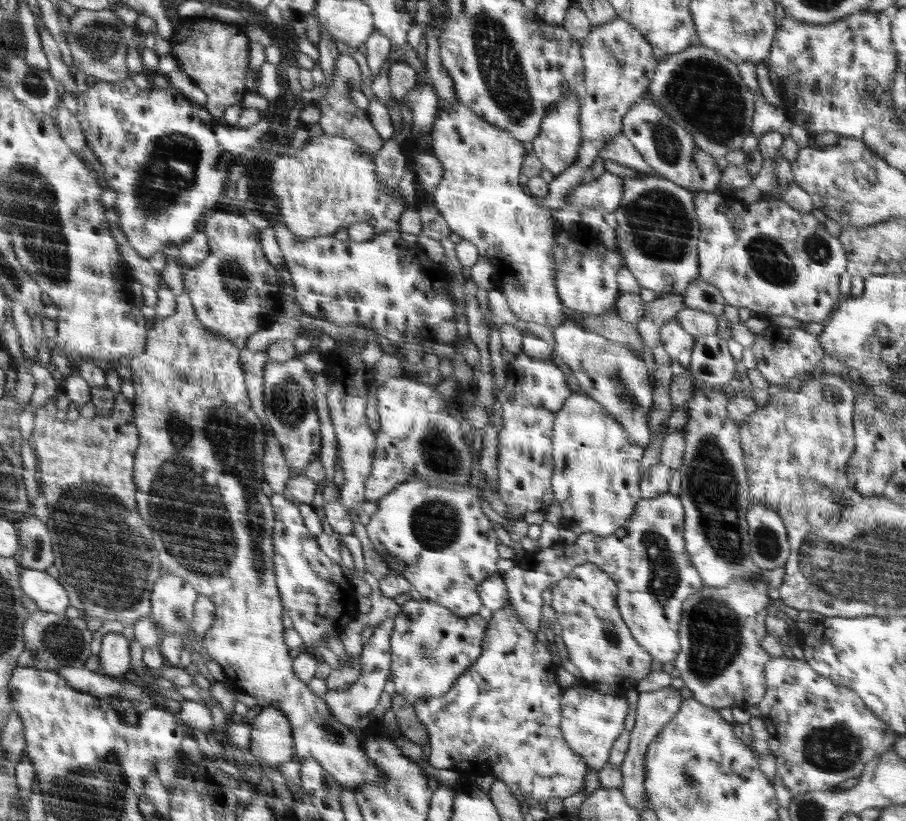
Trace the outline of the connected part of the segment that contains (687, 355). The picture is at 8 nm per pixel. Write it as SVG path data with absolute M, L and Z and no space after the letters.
M675 319L661 326L659 333L664 350L670 356L671 362L679 362L685 369L688 369L691 365L695 338L688 334Z

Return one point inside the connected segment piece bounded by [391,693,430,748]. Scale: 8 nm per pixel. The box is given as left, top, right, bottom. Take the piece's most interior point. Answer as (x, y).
(411, 728)

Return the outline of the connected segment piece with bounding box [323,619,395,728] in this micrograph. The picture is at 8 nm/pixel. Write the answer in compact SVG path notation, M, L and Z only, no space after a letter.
M386 619L379 627L374 629L370 641L364 643L361 660L361 676L357 678L354 685L348 688L334 688L323 696L324 703L329 706L334 714L334 719L346 724L348 728L357 728L361 718L366 717L371 711L379 707L380 695L388 682L391 674L391 634L394 630L394 619Z

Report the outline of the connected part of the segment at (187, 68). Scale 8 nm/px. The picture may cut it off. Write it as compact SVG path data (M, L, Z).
M238 17L185 18L175 25L169 44L169 48L172 48L171 56L177 61L182 72L186 72L207 94L207 103L203 107L205 114L209 117L218 116L222 118L222 122L226 122L226 110L230 110L230 106L241 105L246 94L251 93L246 78L254 41L250 41L250 34L246 33L246 24L241 23Z

